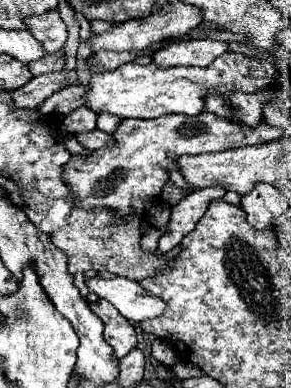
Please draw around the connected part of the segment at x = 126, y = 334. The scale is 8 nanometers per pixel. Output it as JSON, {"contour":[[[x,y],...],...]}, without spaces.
{"contour":[[[99,299],[89,307],[105,323],[105,341],[113,347],[115,357],[117,359],[125,357],[137,345],[135,329],[131,327],[131,323],[125,321],[125,317],[121,317],[117,309],[109,305],[105,299]]]}

